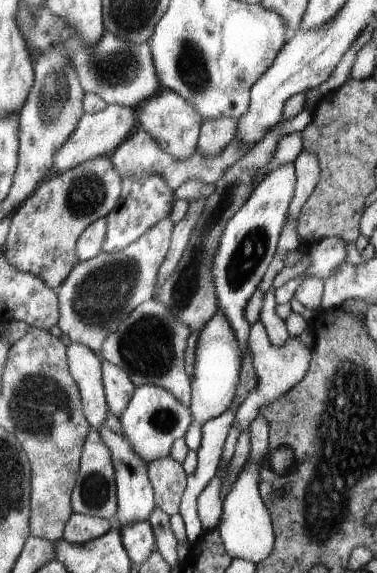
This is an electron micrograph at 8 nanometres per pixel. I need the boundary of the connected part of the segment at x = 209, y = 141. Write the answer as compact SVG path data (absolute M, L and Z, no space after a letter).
M230 117L210 119L202 123L196 150L203 155L221 153L235 138L238 120Z

